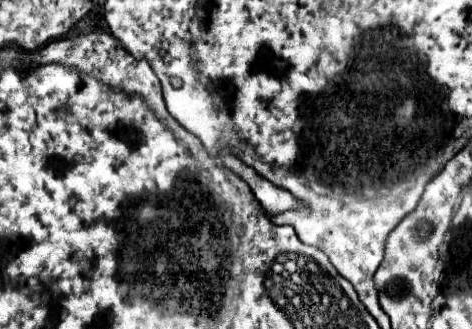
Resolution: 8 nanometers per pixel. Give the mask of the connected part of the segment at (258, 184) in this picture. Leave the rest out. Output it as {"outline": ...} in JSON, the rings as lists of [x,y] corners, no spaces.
{"outline":[[[225,154],[223,156],[223,164],[233,170],[235,174],[239,174],[247,184],[249,188],[253,190],[255,198],[259,200],[259,204],[265,208],[265,212],[269,214],[279,214],[279,212],[285,212],[285,210],[291,210],[291,208],[297,208],[299,202],[283,188],[277,188],[273,186],[271,182],[267,182],[265,178],[257,176],[253,168],[245,166],[241,160],[237,160],[235,156],[229,156]]]}

